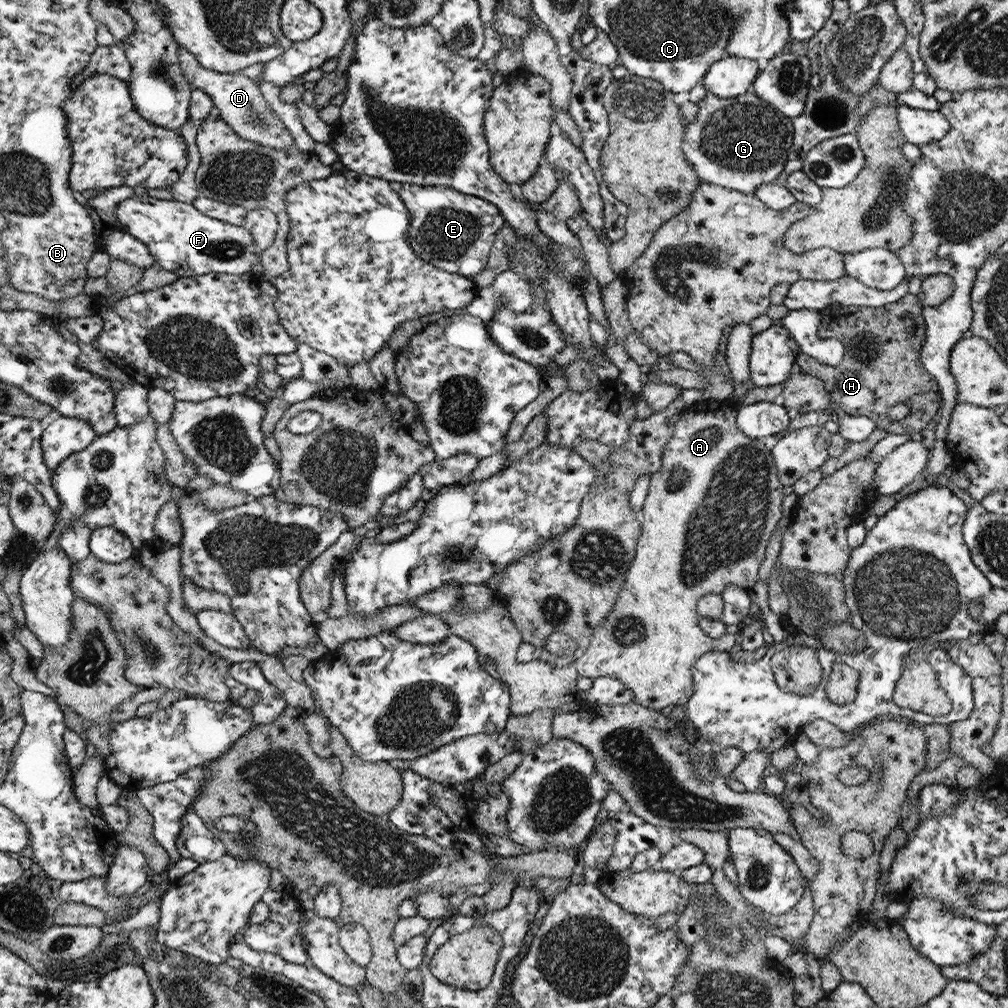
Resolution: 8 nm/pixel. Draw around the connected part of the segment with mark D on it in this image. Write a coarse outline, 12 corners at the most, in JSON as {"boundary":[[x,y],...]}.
{"boundary":[[181,48],[183,74],[207,91],[240,139],[295,143],[259,83],[208,70]]}

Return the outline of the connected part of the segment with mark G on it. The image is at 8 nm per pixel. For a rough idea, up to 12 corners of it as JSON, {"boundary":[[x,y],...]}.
{"boundary":[[708,91],[688,125],[700,180],[744,194],[786,170],[792,122]]}

